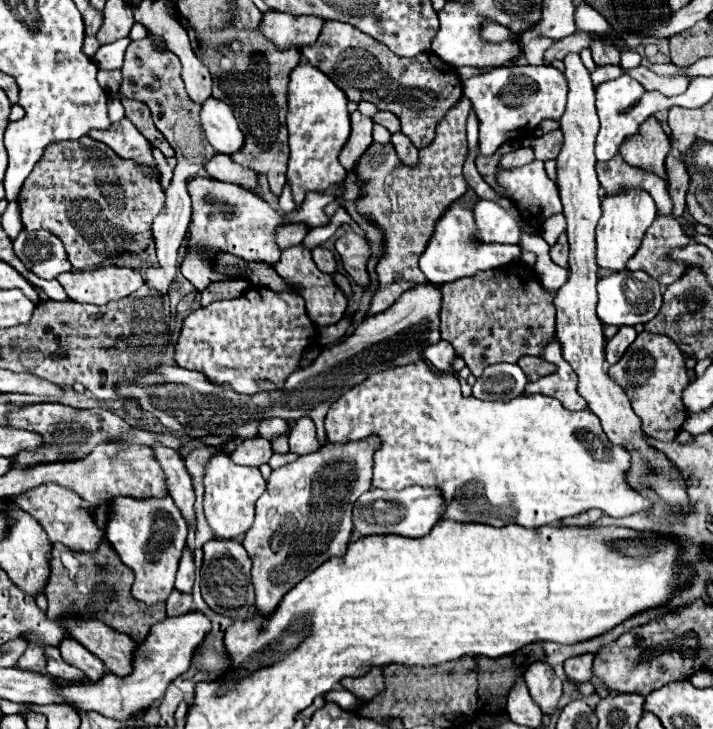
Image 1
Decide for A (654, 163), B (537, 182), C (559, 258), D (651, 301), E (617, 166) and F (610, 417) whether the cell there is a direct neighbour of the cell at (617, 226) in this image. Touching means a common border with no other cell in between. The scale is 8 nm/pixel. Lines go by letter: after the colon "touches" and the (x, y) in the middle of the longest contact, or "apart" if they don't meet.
A: apart
B: apart
C: apart
D: touches (613, 271)
E: touches (637, 189)
F: touches (594, 235)

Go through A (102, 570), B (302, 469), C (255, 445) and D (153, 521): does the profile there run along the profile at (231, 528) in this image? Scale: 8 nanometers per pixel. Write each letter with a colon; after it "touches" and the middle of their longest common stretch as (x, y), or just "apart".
A: apart
B: touches (254, 507)
C: touches (238, 463)
D: apart

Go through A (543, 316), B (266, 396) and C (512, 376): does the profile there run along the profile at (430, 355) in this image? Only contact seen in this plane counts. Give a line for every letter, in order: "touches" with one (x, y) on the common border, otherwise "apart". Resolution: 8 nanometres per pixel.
A: touches (450, 344)
B: touches (427, 346)
C: apart

